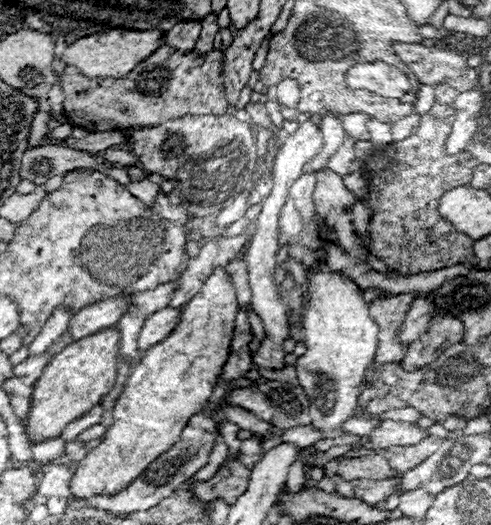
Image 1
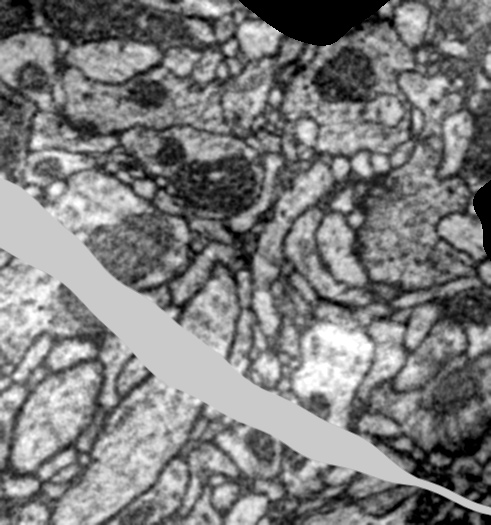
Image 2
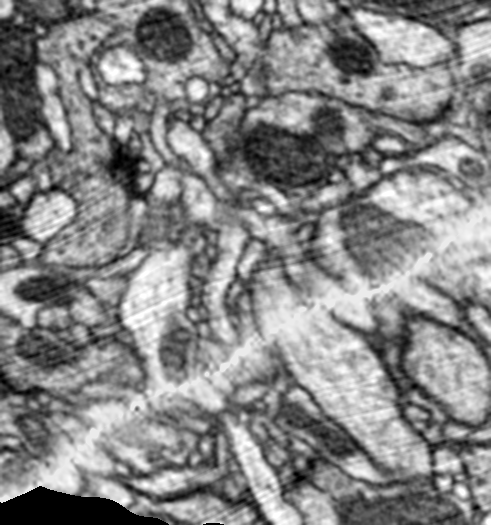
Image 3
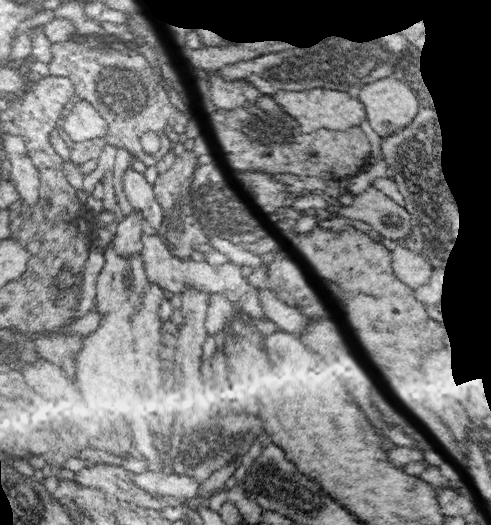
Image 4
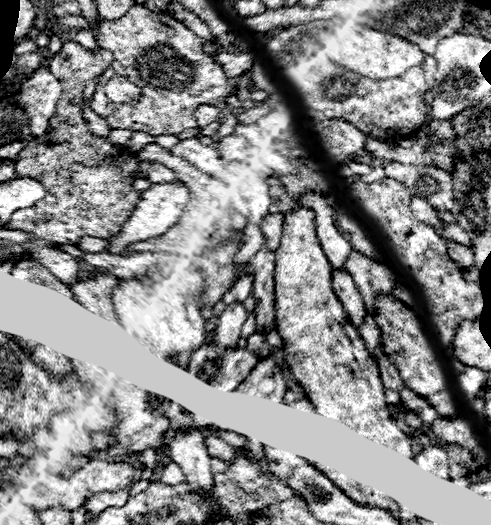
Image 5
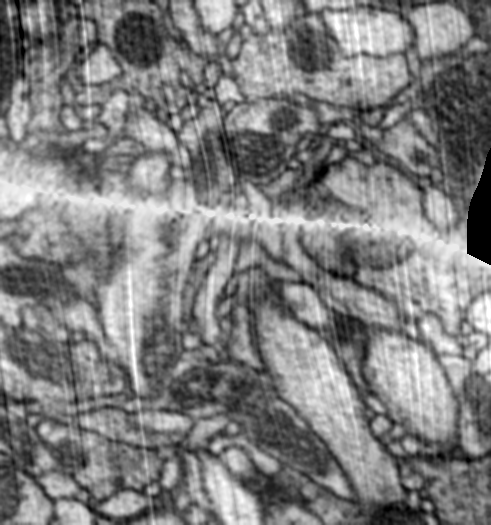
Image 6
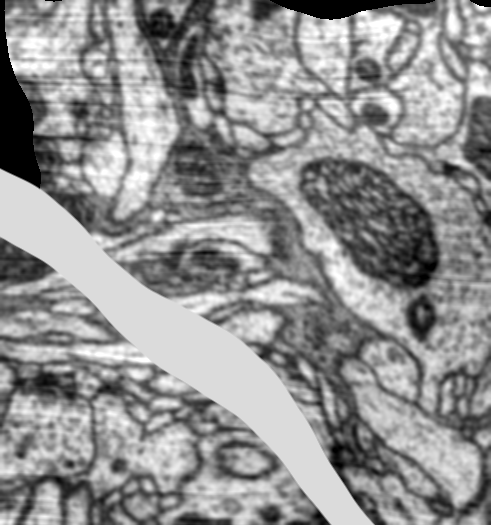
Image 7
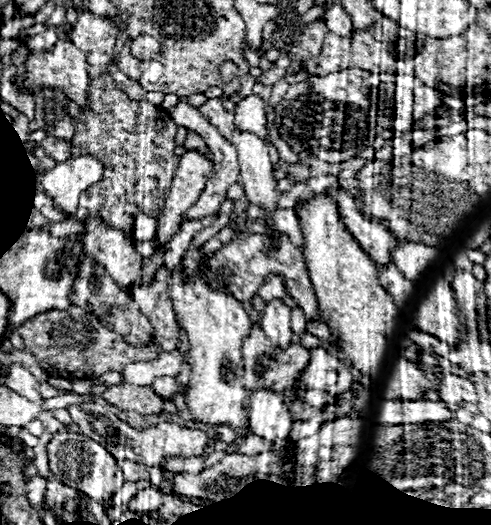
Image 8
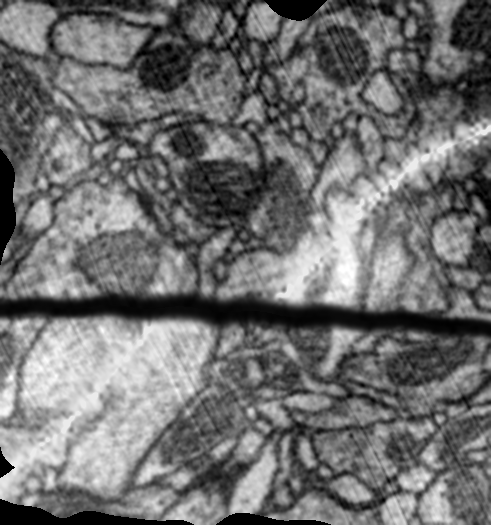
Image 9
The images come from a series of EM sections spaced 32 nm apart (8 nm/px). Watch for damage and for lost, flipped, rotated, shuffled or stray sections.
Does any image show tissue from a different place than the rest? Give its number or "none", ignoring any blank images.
7

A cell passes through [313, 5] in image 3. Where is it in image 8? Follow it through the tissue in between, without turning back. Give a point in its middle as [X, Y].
[360, 9]

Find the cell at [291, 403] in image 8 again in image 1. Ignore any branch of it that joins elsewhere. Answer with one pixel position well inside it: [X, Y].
[250, 449]

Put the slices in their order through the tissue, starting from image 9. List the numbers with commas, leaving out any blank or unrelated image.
9, 6, 4, 3, 1, 2, 5, 8

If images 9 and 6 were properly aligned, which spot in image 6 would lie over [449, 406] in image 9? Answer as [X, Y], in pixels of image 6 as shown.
[24, 405]

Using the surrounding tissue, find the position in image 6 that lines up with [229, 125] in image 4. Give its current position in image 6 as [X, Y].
[281, 49]

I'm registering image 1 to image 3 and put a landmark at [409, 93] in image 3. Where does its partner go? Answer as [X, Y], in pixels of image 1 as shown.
[102, 104]

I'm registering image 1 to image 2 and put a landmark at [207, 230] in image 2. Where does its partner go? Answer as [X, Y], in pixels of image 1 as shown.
[202, 229]

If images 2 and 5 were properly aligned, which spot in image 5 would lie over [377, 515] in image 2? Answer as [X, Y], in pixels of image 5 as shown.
[67, 479]

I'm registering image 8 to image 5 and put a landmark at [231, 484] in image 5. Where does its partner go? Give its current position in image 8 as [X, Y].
[319, 444]

